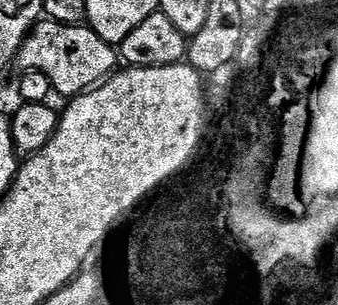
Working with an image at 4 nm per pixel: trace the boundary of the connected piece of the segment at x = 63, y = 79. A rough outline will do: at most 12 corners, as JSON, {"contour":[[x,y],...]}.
{"contour":[[41,21],[21,72],[75,97],[117,70],[117,48],[91,26]]}

